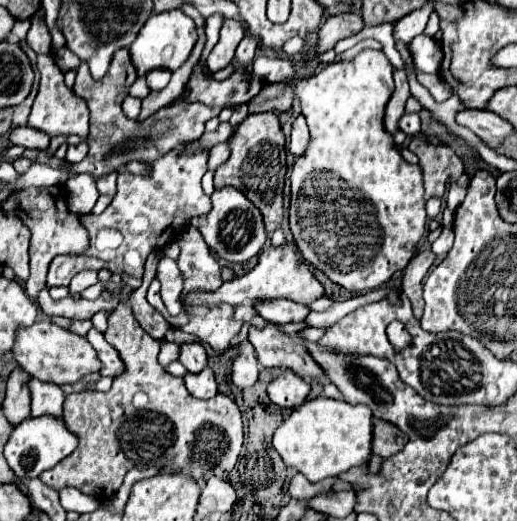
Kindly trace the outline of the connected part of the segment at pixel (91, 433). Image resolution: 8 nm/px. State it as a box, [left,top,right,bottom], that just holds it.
[40,303,244,497]

